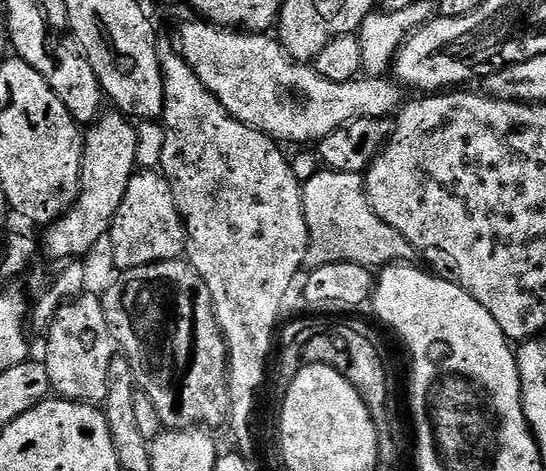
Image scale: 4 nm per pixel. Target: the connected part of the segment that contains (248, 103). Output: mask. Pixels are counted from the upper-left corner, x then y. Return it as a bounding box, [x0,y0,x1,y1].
[179,19,402,145]

